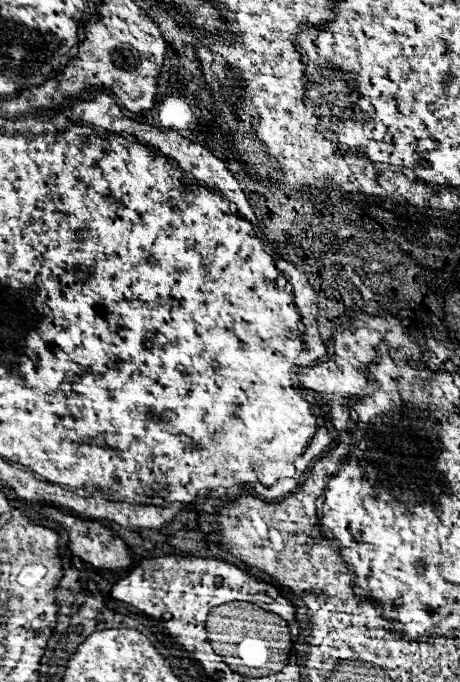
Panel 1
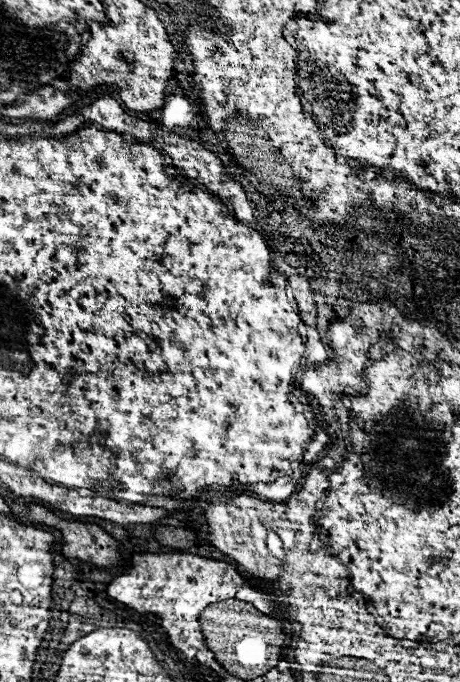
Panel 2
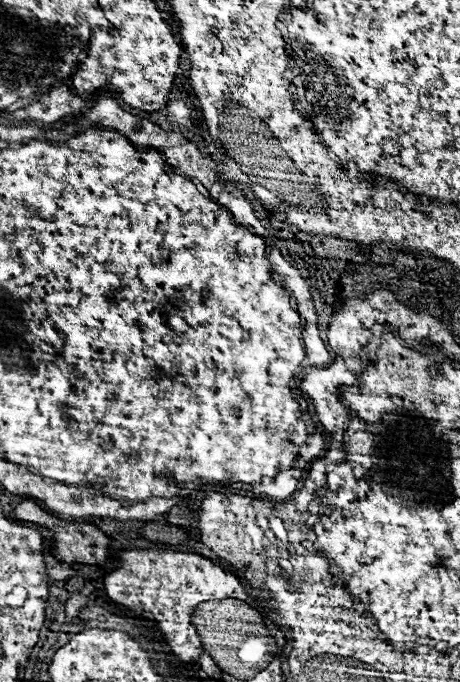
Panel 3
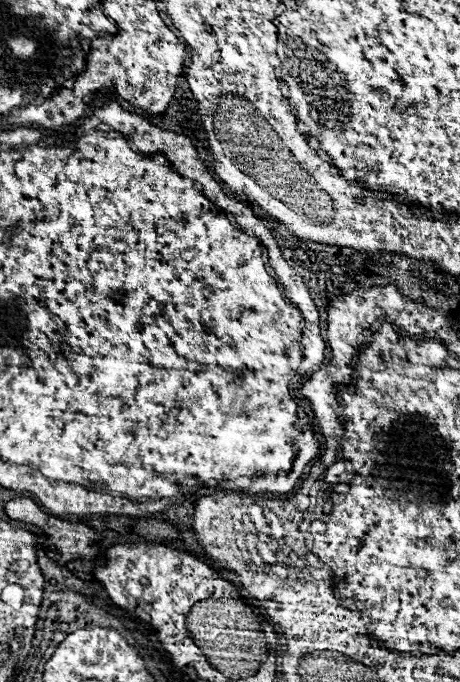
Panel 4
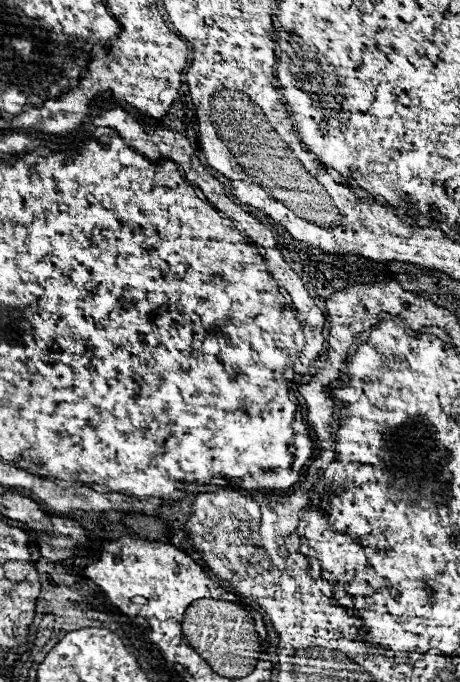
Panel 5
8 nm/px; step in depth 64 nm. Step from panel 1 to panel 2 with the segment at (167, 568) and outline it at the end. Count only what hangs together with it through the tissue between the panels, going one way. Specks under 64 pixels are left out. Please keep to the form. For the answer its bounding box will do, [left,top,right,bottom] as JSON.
[106,554,274,658]

